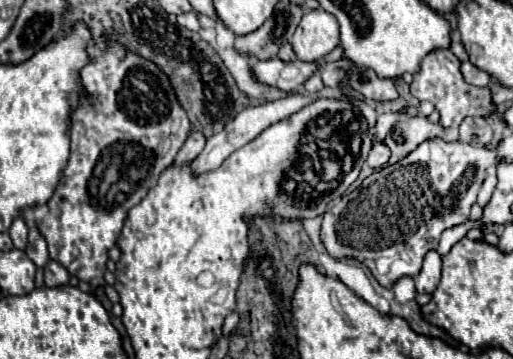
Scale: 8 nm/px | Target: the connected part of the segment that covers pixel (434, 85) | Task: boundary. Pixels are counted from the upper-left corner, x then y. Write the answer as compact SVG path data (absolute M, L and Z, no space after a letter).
M434 49L434 53L428 53L422 59L420 71L412 75L410 93L418 97L420 101L430 101L436 105L436 111L440 113L440 125L442 127L458 127L464 117L484 117L494 111L490 89L488 87L474 87L462 79L460 73L460 61L452 55L450 49Z

